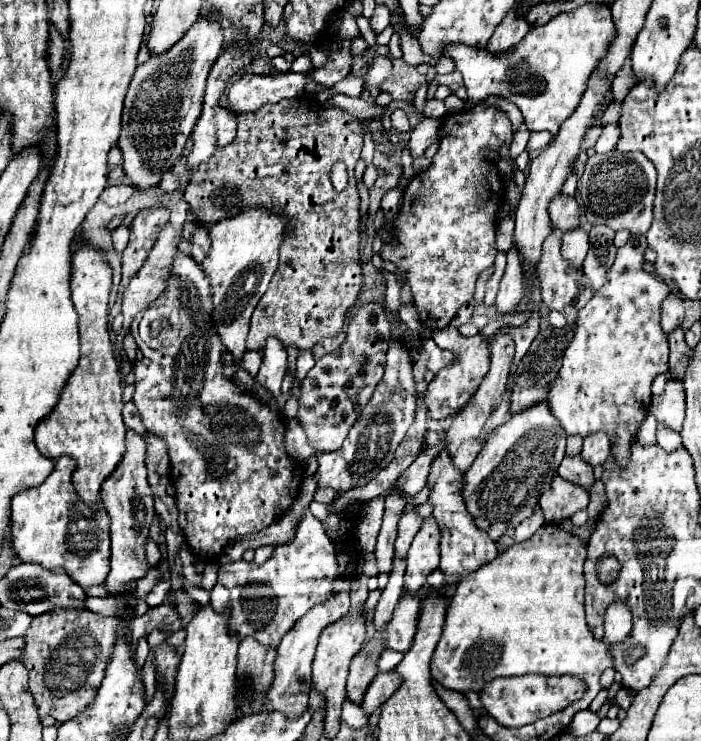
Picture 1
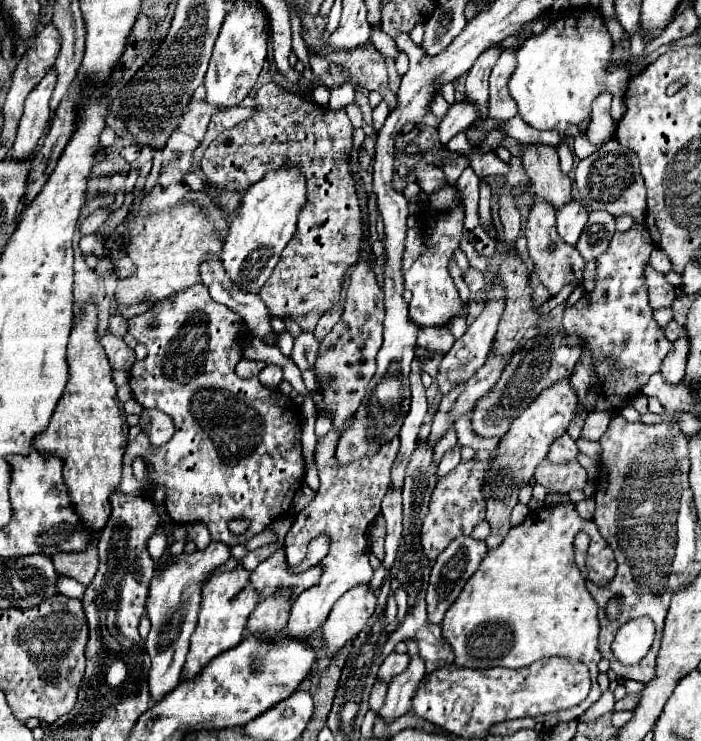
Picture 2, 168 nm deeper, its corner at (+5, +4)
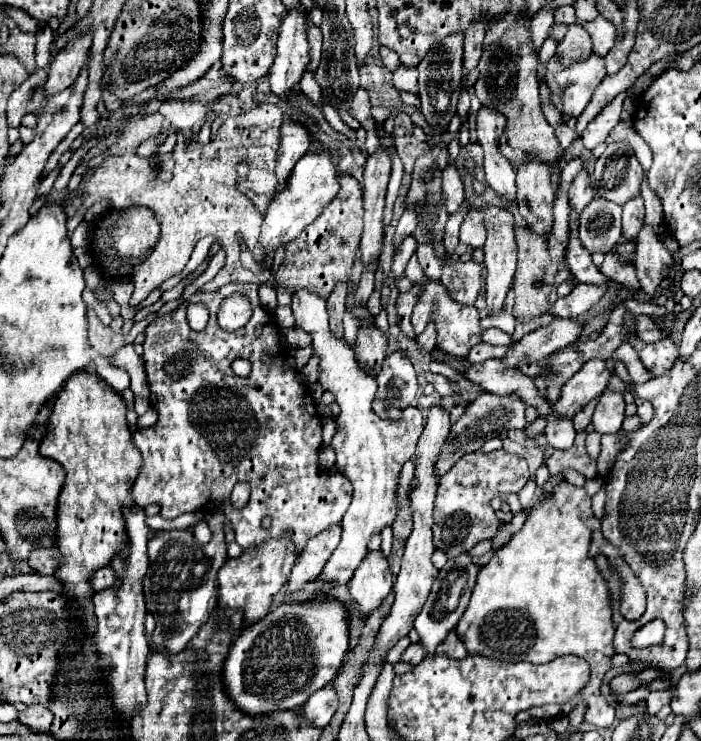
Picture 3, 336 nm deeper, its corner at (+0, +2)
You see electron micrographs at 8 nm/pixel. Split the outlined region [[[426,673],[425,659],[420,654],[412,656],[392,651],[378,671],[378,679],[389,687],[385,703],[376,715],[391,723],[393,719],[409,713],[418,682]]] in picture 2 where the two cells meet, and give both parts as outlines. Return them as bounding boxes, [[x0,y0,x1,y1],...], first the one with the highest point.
[[378,651,410,684],[376,654,426,723]]

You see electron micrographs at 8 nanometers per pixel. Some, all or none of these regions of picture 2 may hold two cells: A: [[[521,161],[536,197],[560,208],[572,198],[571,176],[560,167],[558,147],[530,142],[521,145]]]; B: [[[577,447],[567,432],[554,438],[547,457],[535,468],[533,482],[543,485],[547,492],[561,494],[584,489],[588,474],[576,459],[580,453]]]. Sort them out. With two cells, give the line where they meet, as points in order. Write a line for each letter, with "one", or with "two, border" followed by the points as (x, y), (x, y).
A: one
B: two, border (545, 458), (552, 461), (575, 459)

